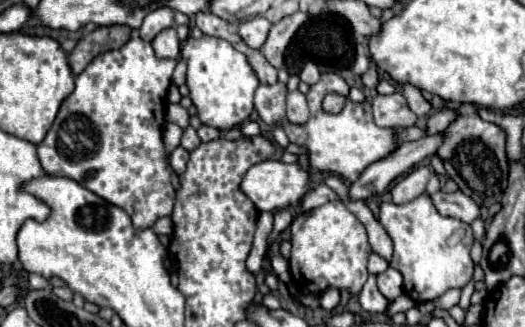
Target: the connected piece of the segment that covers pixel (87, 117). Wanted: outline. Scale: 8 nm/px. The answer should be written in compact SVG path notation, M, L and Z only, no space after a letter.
M132 37L124 47L100 53L78 77L74 91L64 99L56 121L46 133L44 141L36 147L42 169L48 175L70 177L82 187L90 189L104 201L124 209L134 229L148 229L160 217L172 215L174 187L170 181L172 169L166 163L162 129L166 123L166 93L172 83L172 67L176 61L158 59L150 43Z

